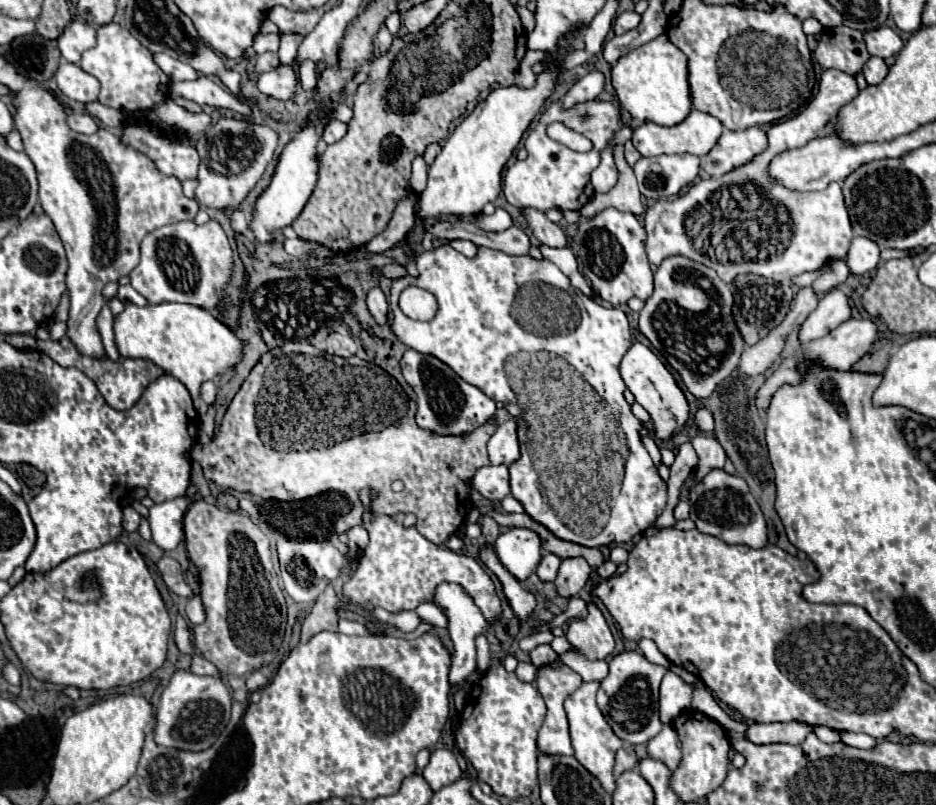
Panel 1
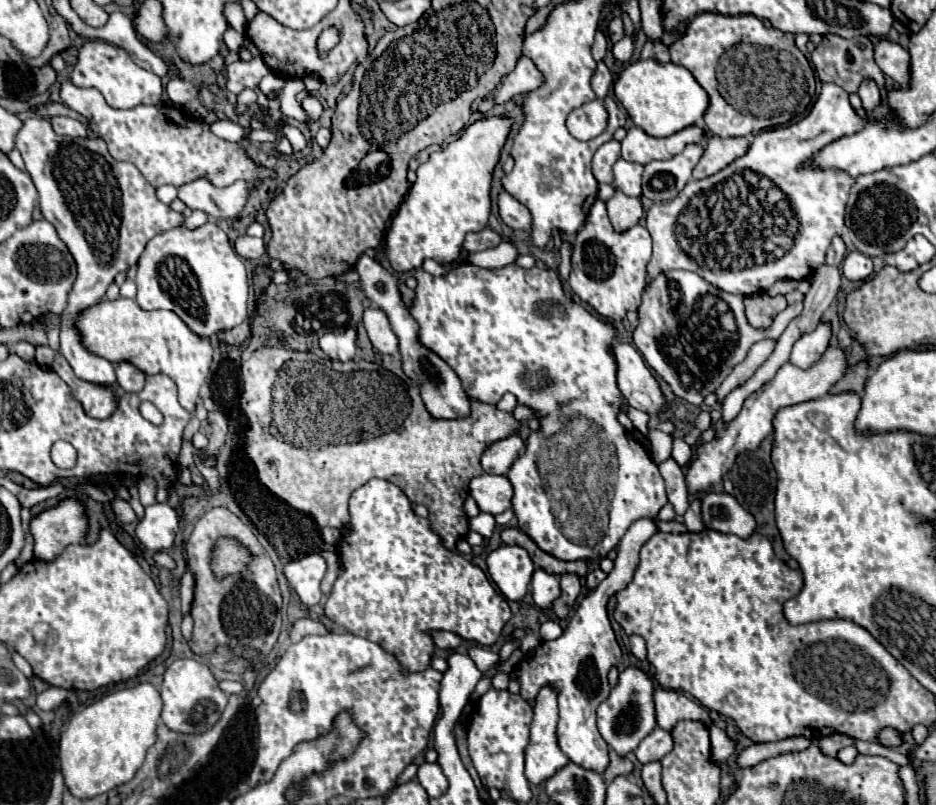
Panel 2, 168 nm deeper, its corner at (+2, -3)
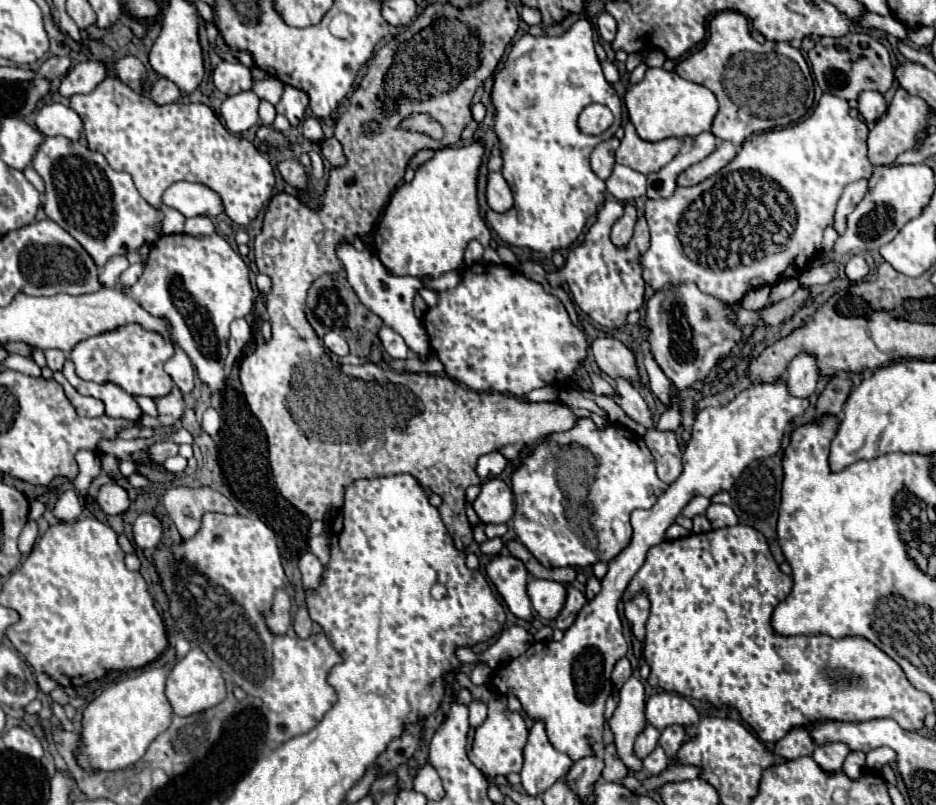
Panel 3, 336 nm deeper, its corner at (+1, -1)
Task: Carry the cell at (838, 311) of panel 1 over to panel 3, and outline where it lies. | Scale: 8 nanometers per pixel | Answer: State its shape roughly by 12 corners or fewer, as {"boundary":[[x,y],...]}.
{"boundary":[[799,352],[787,366],[789,392],[807,398],[819,378],[817,358]]}

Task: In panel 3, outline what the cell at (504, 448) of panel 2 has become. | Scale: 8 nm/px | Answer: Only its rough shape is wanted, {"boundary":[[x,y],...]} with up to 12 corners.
{"boundary":[[501,452],[479,458],[477,474],[481,480],[499,476],[507,458]]}

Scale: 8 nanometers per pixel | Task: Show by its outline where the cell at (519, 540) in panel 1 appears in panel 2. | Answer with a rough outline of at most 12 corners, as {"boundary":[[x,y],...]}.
{"boundary":[[524,548],[490,552],[490,578],[508,600],[526,596],[534,564]]}

